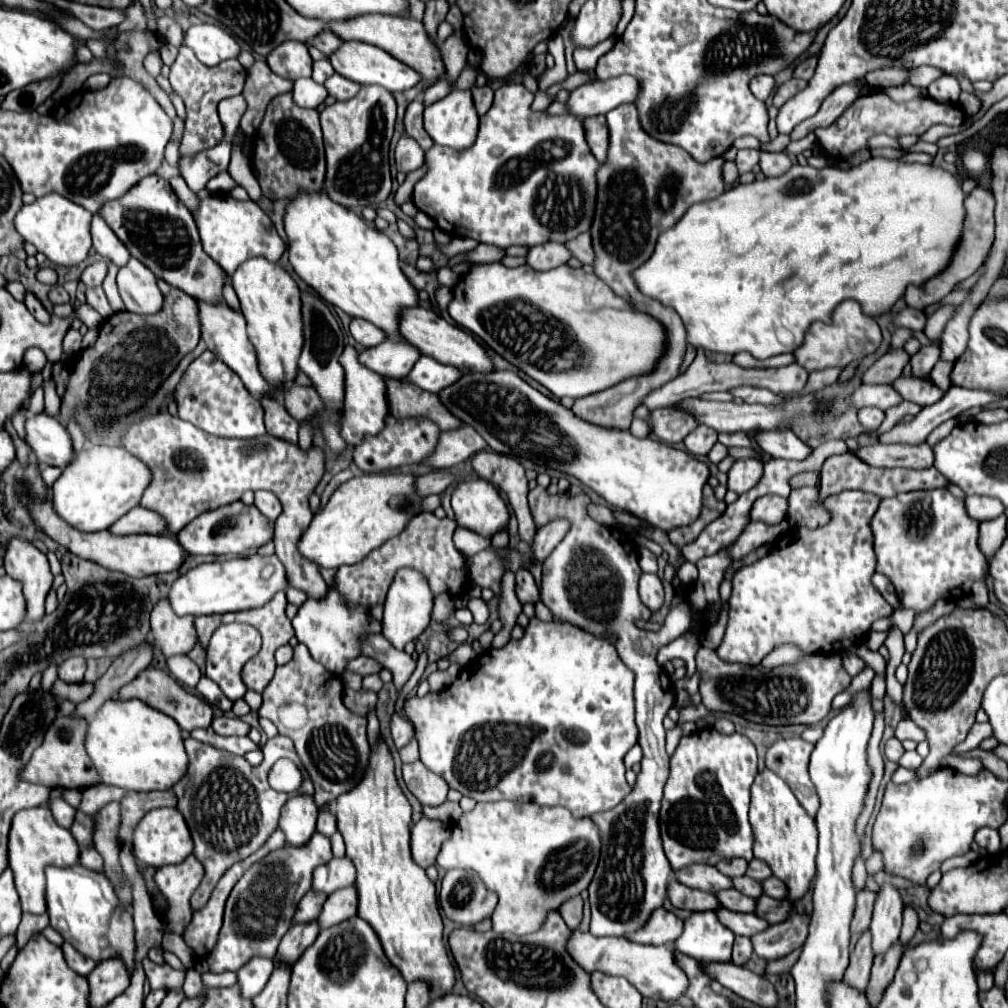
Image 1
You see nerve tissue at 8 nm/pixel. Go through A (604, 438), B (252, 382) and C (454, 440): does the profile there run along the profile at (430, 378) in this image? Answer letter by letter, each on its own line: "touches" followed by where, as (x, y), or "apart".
A: touches (451, 384)
B: apart
C: apart

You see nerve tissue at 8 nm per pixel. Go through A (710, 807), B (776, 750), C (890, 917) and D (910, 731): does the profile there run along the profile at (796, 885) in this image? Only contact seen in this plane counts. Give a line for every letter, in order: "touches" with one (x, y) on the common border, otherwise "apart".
A: touches (748, 817)
B: touches (790, 790)
C: apart
D: apart

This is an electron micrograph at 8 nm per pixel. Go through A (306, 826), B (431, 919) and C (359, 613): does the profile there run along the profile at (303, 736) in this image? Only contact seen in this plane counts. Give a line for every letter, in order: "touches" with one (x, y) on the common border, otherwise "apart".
A: touches (315, 802)
B: touches (359, 780)
C: touches (318, 662)

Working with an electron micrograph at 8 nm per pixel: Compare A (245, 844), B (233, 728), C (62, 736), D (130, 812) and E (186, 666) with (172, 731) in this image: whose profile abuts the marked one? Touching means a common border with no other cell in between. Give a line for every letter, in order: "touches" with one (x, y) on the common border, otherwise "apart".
A: touches (187, 766)
B: apart
C: touches (88, 753)
D: touches (149, 790)
E: apart

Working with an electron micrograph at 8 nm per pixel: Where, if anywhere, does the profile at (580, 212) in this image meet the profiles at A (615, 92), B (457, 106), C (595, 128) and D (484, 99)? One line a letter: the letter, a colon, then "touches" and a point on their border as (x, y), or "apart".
A: touches (576, 116)
B: touches (467, 146)
C: touches (588, 143)
D: touches (490, 105)

